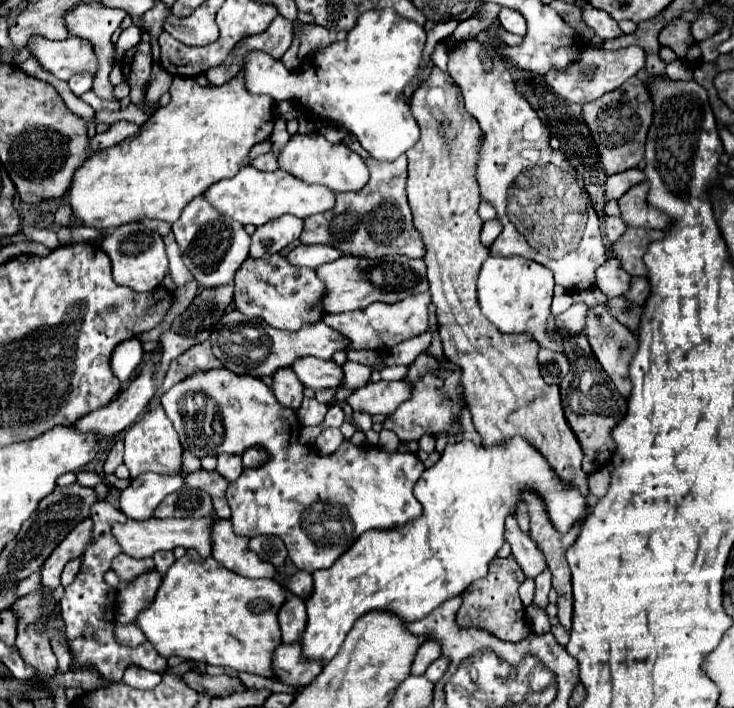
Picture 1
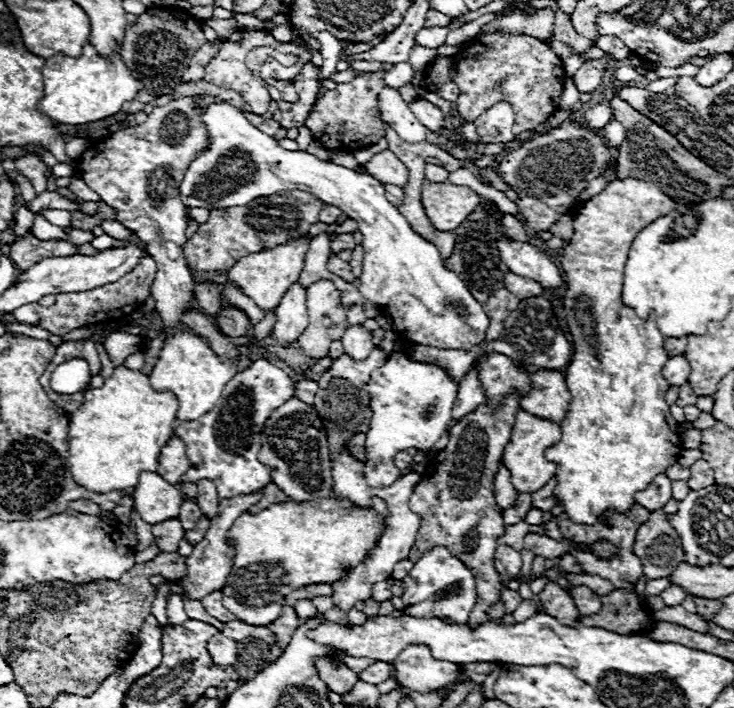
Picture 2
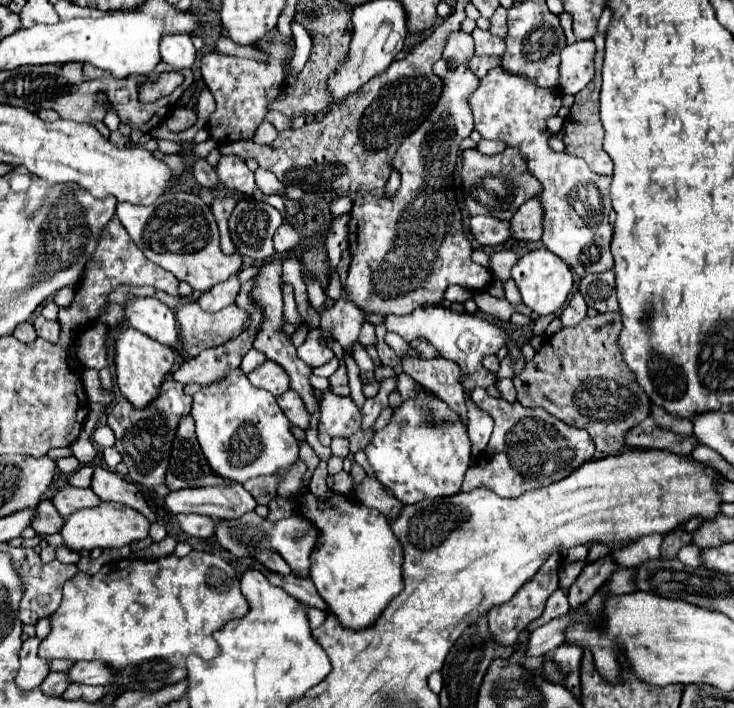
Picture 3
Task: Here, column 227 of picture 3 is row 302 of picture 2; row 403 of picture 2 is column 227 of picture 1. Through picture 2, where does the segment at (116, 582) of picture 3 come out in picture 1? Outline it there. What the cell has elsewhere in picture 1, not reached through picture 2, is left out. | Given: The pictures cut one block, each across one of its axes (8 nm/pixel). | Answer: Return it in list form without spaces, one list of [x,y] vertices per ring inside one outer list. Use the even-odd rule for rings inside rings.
[[[188,550],[184,558],[176,560],[164,574],[162,584],[156,592],[154,602],[142,610],[136,618],[136,626],[144,632],[148,642],[164,658],[180,656],[186,660],[196,660],[214,666],[230,666],[238,672],[250,672],[260,676],[272,676],[270,656],[274,648],[282,642],[278,628],[278,610],[284,602],[284,590],[278,582],[260,578],[252,580],[222,568],[214,558],[200,558],[194,550]]]

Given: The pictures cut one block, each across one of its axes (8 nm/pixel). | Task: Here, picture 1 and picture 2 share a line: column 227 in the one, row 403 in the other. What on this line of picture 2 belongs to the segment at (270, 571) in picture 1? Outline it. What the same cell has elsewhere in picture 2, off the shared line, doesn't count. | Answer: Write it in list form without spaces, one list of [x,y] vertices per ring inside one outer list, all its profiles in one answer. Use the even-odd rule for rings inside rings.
[[[534,370],[532,392],[520,398],[520,408],[534,416],[560,424],[568,410],[568,402],[570,394],[564,382],[564,374],[556,370]]]

